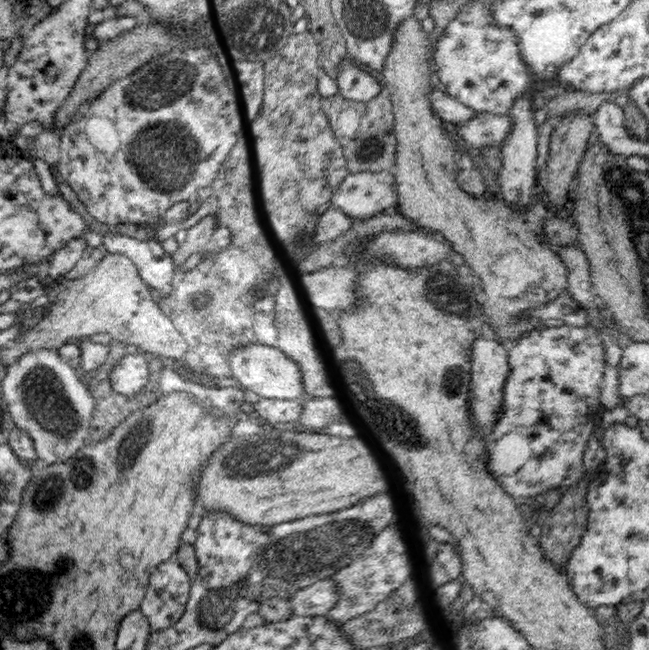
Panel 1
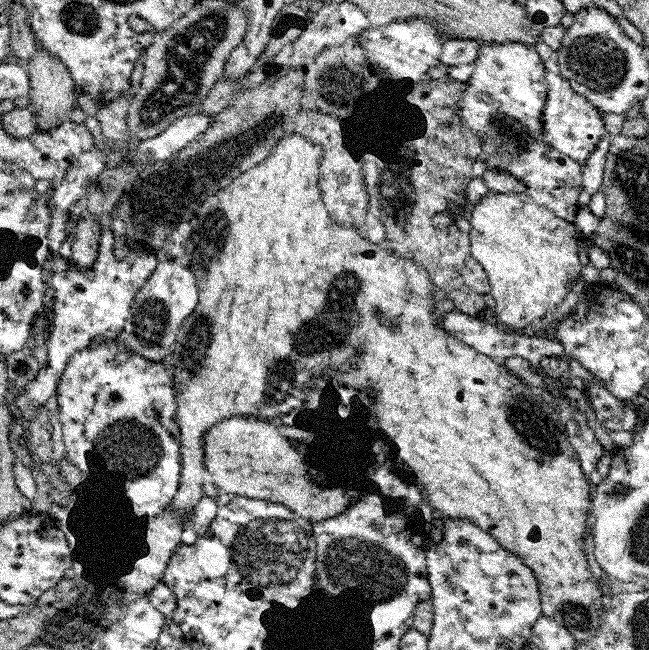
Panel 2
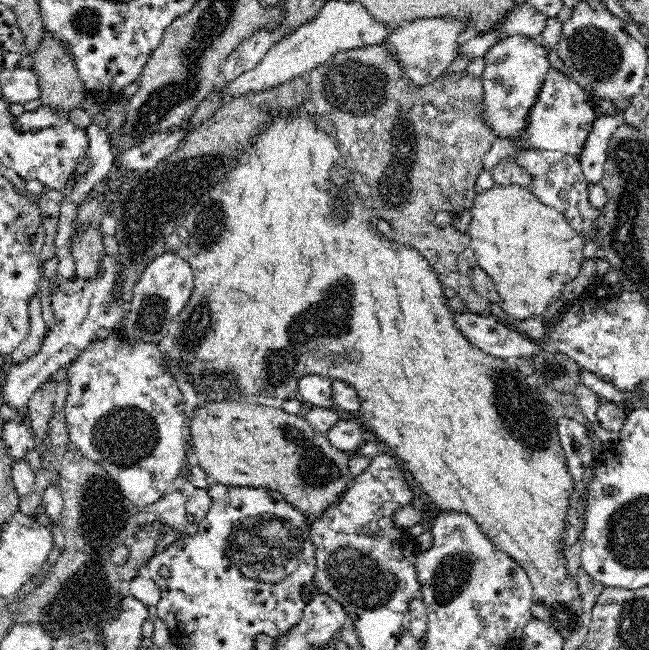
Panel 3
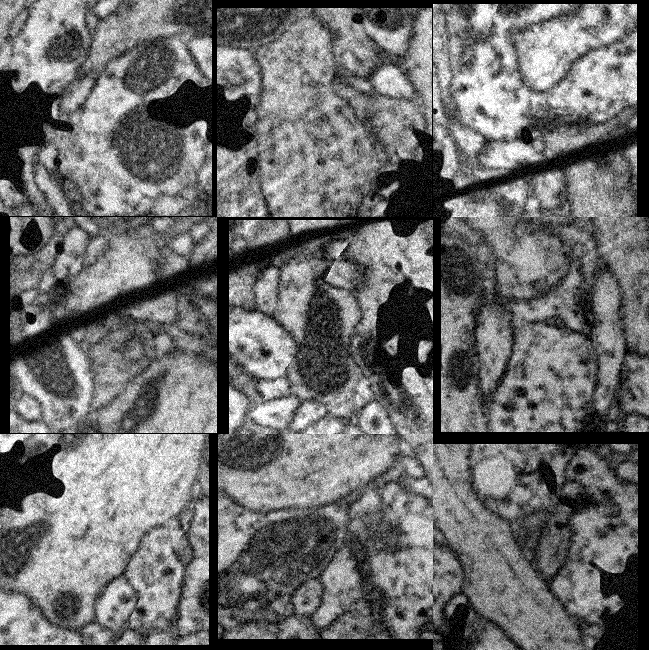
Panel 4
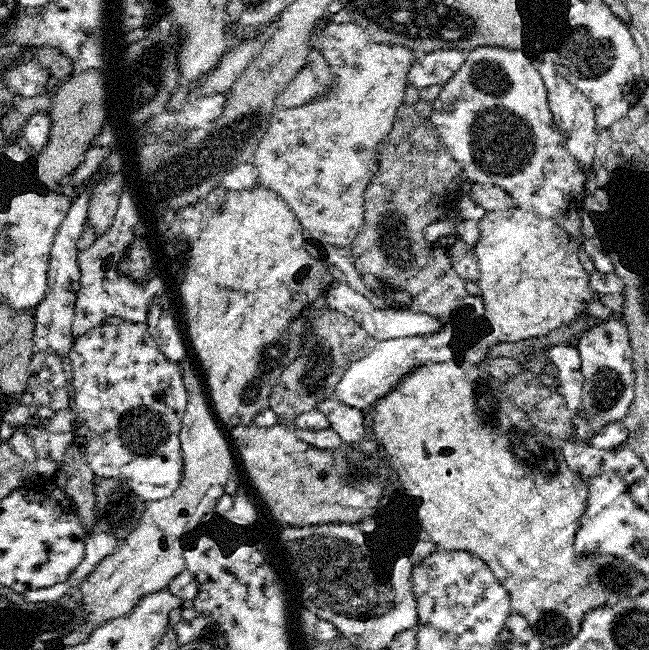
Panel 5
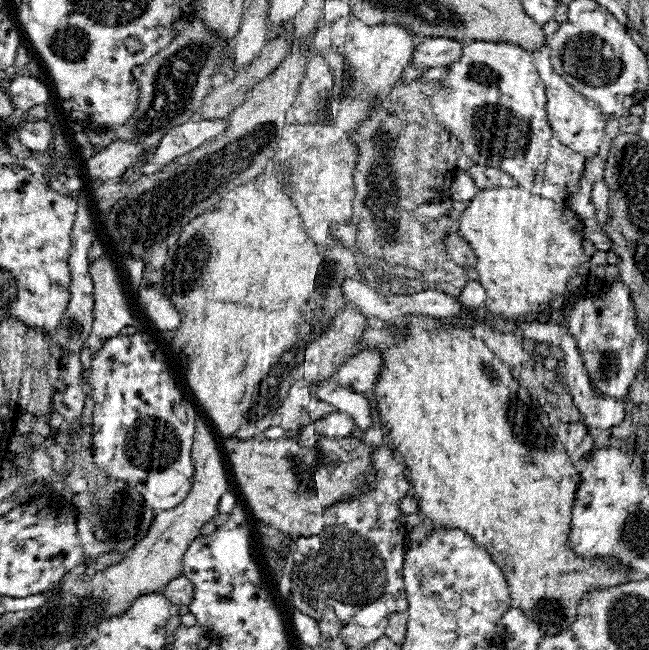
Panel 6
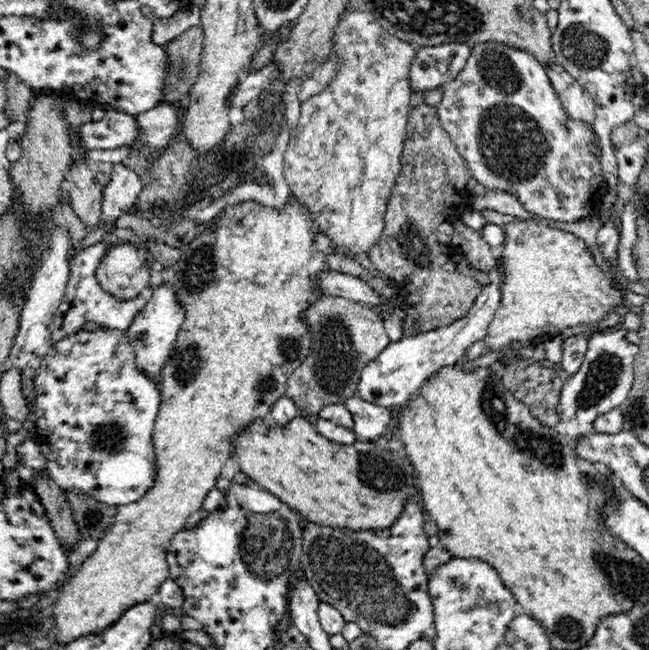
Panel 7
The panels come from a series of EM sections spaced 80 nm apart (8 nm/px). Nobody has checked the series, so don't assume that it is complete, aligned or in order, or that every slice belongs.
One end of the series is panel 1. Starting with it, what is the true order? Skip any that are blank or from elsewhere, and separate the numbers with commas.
1, 4, 7, 5, 6, 2, 3

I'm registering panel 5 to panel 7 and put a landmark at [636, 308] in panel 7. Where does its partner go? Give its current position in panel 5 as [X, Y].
[625, 311]

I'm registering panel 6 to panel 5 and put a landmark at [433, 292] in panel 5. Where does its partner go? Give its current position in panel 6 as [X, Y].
[430, 273]

